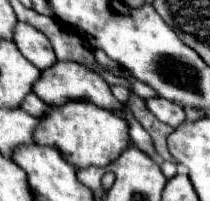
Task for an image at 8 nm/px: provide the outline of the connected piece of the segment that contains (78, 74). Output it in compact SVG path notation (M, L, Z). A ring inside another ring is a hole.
M56 60L56 64L52 68L48 68L48 72L42 72L40 74L40 80L36 80L32 92L44 100L46 104L50 106L62 106L66 102L72 102L72 100L88 100L100 108L106 108L106 110L122 110L124 106L112 96L110 92L110 86L104 82L104 78L96 72L92 72L90 68L86 68L84 64L78 64L78 62L62 62L62 60Z

